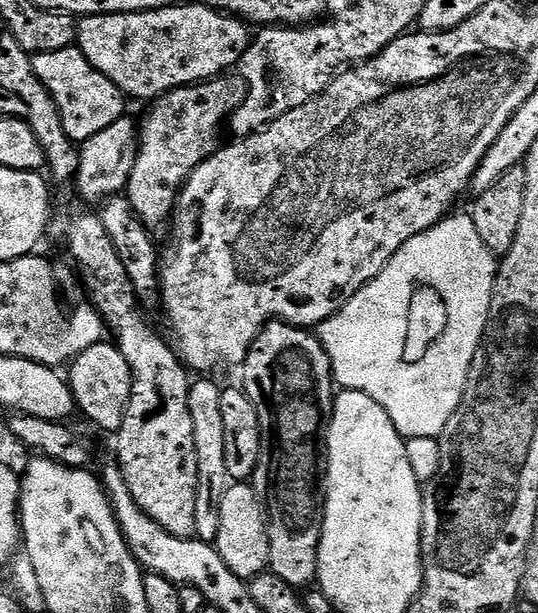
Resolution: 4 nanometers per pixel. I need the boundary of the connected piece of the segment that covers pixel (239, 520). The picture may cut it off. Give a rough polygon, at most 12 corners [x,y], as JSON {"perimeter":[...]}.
{"perimeter":[[249,482],[227,486],[216,546],[244,580],[267,574],[268,516]]}

